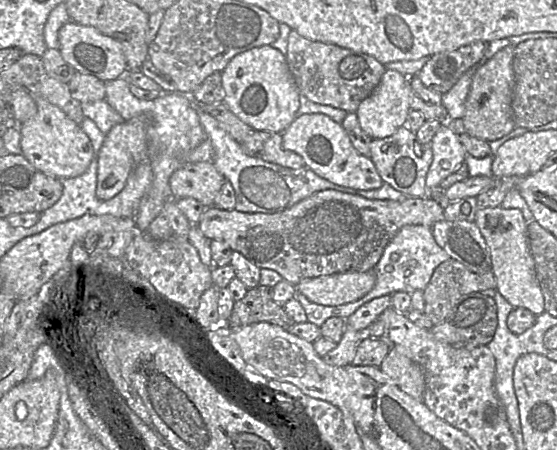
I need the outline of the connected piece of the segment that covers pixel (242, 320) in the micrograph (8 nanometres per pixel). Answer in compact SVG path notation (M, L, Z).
M263 285L248 289L246 295L242 299L235 301L227 324L229 327L243 327L258 322L268 322L286 330L296 323L285 312L283 305L273 300L271 288Z

